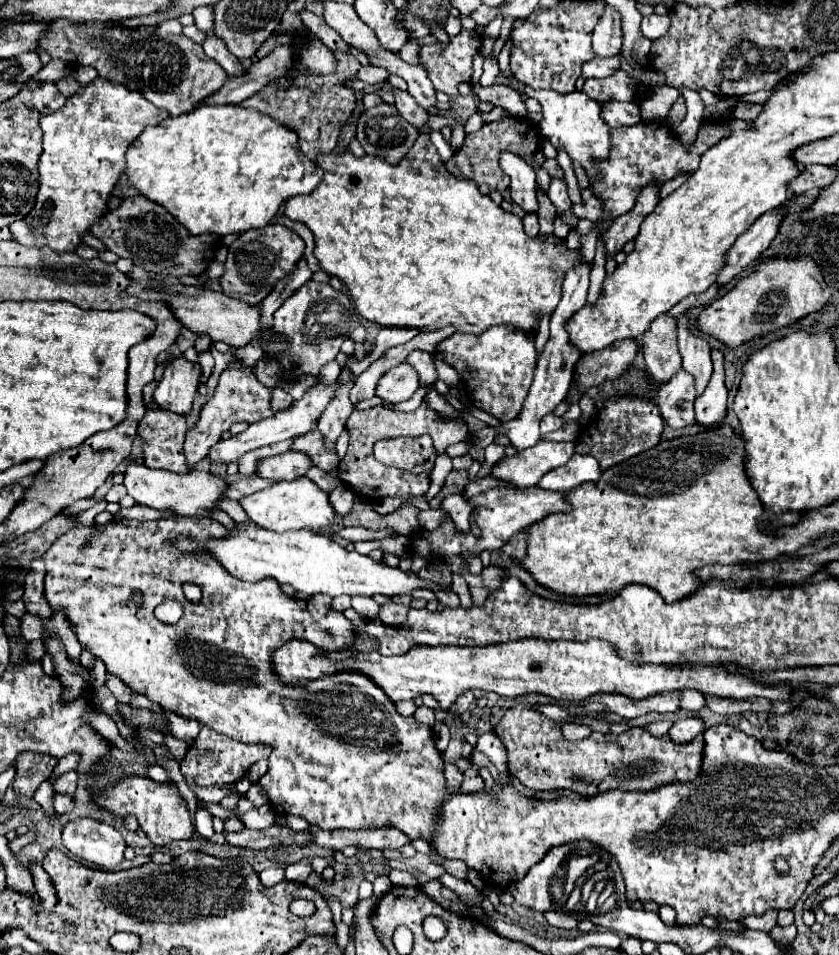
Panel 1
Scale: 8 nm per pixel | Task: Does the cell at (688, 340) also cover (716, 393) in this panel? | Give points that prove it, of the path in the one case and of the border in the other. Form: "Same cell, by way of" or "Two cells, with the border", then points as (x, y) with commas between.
Two cells, with the border (696, 397), (703, 395), (705, 388), (708, 386), (709, 380), (712, 378), (714, 372), (714, 366), (711, 356), (712, 350)

